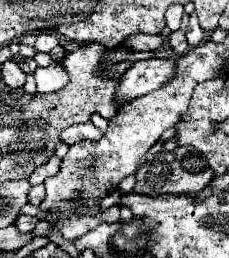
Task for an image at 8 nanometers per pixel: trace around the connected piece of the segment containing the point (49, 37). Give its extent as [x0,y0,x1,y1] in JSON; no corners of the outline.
[34,31,58,53]

